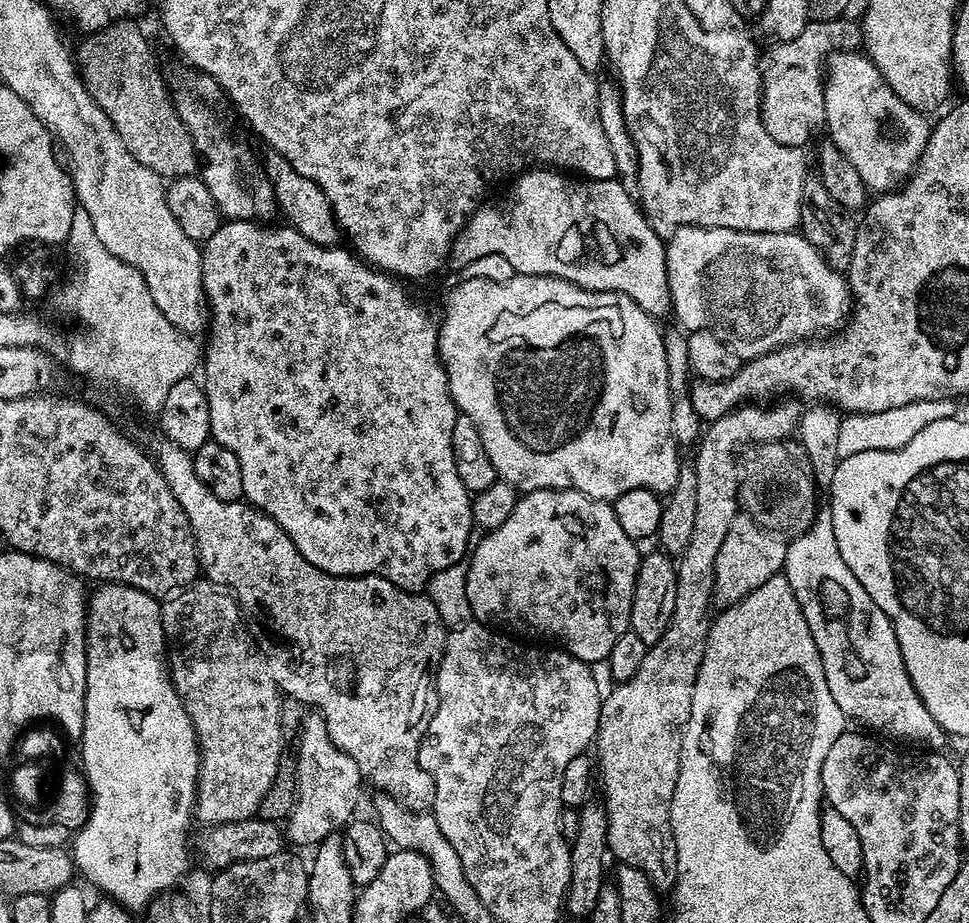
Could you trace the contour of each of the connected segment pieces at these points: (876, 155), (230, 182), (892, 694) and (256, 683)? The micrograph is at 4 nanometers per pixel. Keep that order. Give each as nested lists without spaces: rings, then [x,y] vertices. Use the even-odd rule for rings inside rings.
[[[837,50],[827,57],[826,75],[824,77],[824,124],[827,135],[850,158],[854,170],[862,178],[869,190],[883,194],[899,189],[916,169],[916,163],[926,150],[926,142],[930,131],[929,117],[906,102],[890,90],[890,86],[882,78],[867,55],[856,50]]]
[[[187,70],[180,72],[173,80],[170,80],[170,95],[173,104],[176,105],[176,113],[182,118],[182,122],[192,135],[192,141],[196,147],[199,159],[202,161],[202,179],[205,186],[210,190],[214,202],[218,206],[221,217],[228,220],[255,220],[257,222],[268,222],[273,215],[277,215],[276,195],[267,175],[262,171],[261,161],[252,153],[252,148],[244,140],[228,133],[222,117],[216,113],[215,104],[222,100],[220,83],[213,76],[207,76],[199,70]]]
[[[816,519],[806,532],[793,535],[787,545],[782,575],[790,582],[794,598],[798,598],[798,606],[806,618],[806,626],[810,626],[814,646],[818,646],[818,654],[822,658],[826,686],[830,686],[830,694],[834,694],[834,702],[838,702],[845,717],[849,721],[857,720],[858,723],[865,724],[860,725],[865,729],[875,730],[877,733],[885,732],[896,740],[913,740],[920,744],[916,746],[927,746],[932,750],[943,749],[946,733],[938,726],[938,722],[934,722],[930,710],[926,710],[918,690],[914,690],[910,682],[910,674],[906,670],[906,662],[902,662],[902,650],[898,646],[894,626],[890,618],[882,614],[874,598],[866,594],[862,582],[854,578],[854,570],[846,566],[846,561],[838,550],[838,538],[834,538],[831,519]]]
[[[211,582],[189,584],[187,588],[167,597],[161,603],[160,617],[165,641],[180,640],[180,644],[173,648],[171,645],[166,663],[172,684],[176,687],[178,698],[194,726],[196,740],[200,744],[195,819],[204,826],[248,820],[259,813],[262,798],[266,798],[266,790],[270,790],[274,774],[278,774],[278,762],[282,755],[280,747],[286,744],[280,725],[282,693],[268,669],[268,657],[261,645],[259,648],[252,641],[240,605],[225,589]]]

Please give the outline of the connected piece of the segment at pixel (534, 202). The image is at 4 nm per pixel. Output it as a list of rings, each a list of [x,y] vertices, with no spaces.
[[[533,166],[519,173],[511,181],[511,184],[513,183],[512,189],[509,190],[508,197],[505,200],[500,200],[497,204],[485,203],[483,206],[477,207],[476,211],[468,217],[468,220],[464,223],[464,228],[452,241],[450,264],[453,264],[457,270],[463,270],[468,264],[482,258],[483,255],[500,254],[510,262],[516,274],[522,276],[557,276],[570,281],[571,284],[578,285],[579,288],[594,290],[595,292],[625,292],[631,300],[638,302],[638,306],[642,306],[642,310],[649,312],[652,317],[661,318],[660,316],[664,315],[667,317],[670,312],[670,301],[668,299],[668,279],[666,278],[665,241],[662,236],[660,240],[659,234],[648,225],[649,217],[642,211],[639,203],[634,199],[633,193],[626,191],[620,184],[619,179],[616,178],[611,180],[568,178],[572,180],[564,180],[564,176],[563,171],[553,170],[548,166]]]

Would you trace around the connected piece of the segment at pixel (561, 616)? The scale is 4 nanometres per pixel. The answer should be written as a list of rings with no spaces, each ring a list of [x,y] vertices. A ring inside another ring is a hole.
[[[534,490],[533,492],[525,492],[517,499],[510,518],[506,518],[506,522],[502,522],[502,526],[498,526],[492,532],[484,532],[481,537],[480,541],[478,541],[479,539],[475,541],[474,547],[466,560],[468,566],[466,598],[472,616],[479,623],[495,626],[500,630],[507,630],[517,637],[527,638],[532,642],[559,646],[563,651],[569,652],[574,658],[584,661],[587,665],[592,665],[596,660],[607,660],[610,650],[614,650],[614,642],[618,642],[618,638],[622,638],[622,634],[626,634],[630,630],[636,575],[640,569],[642,559],[642,552],[636,549],[639,548],[637,541],[631,540],[622,531],[622,526],[618,526],[618,518],[614,514],[611,503],[595,500],[574,490]]]

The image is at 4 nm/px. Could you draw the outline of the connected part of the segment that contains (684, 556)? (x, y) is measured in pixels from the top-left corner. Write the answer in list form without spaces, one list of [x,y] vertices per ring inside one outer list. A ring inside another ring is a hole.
[[[788,398],[771,406],[757,406],[748,402],[733,408],[722,418],[711,421],[703,429],[695,449],[694,465],[698,480],[698,504],[695,507],[694,530],[689,545],[678,556],[676,566],[676,597],[674,614],[670,626],[656,644],[651,645],[638,666],[638,674],[629,680],[621,680],[608,696],[603,697],[600,706],[600,721],[594,741],[594,760],[598,765],[598,788],[604,791],[602,803],[608,819],[607,851],[617,856],[620,864],[629,864],[644,872],[657,893],[668,894],[676,887],[678,858],[674,846],[674,834],[670,826],[670,802],[674,798],[674,786],[678,782],[678,766],[682,754],[682,738],[686,722],[690,718],[690,702],[694,698],[694,682],[704,657],[704,639],[708,636],[710,615],[708,607],[713,607],[714,562],[718,549],[726,539],[726,530],[738,514],[738,460],[736,447],[743,440],[767,442],[786,440],[797,431],[802,408],[795,399]]]

